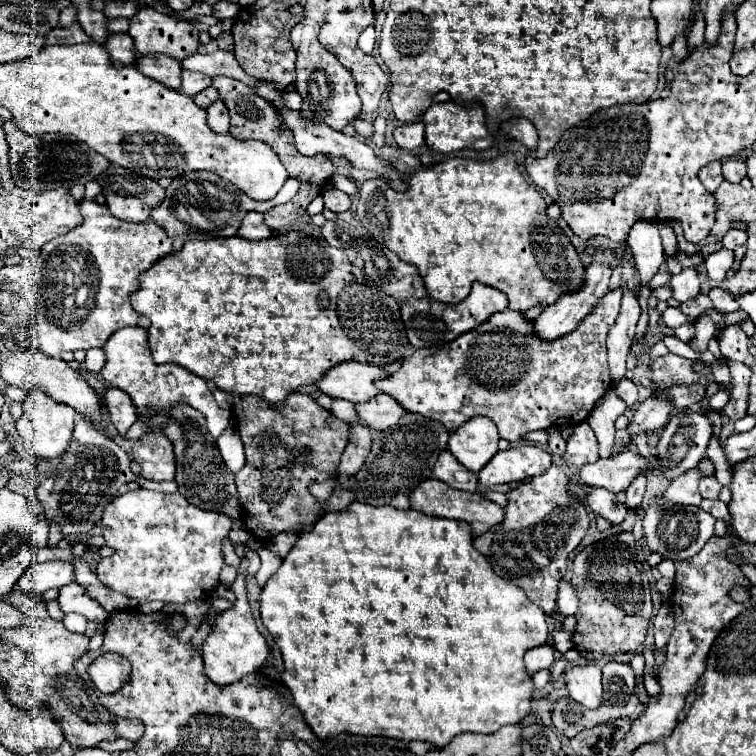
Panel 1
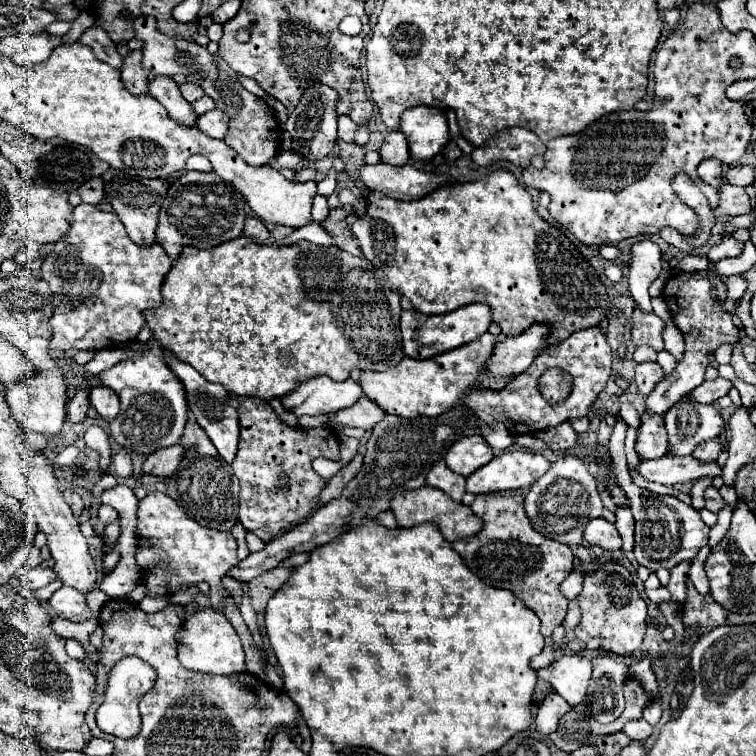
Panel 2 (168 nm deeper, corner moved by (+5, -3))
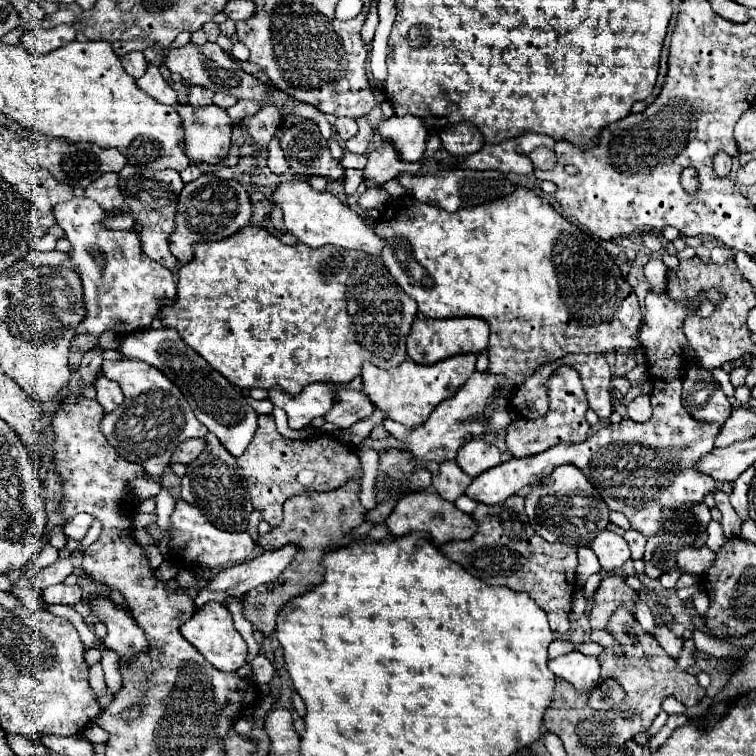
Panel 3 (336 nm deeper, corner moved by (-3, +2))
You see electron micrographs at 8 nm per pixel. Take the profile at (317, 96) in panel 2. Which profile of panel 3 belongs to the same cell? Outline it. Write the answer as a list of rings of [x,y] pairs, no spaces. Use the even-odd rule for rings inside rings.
[[[303,123],[283,133],[283,153],[295,175],[319,175],[327,181],[345,181],[345,169],[331,157],[317,125]]]

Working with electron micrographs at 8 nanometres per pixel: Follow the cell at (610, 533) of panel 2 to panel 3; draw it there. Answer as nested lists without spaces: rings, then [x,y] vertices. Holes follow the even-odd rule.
[[[611,531],[599,533],[591,547],[601,563],[601,573],[611,573],[629,559],[629,545],[621,535],[615,535]]]

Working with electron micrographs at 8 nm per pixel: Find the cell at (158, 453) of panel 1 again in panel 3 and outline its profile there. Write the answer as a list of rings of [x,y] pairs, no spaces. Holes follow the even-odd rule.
[[[203,439],[183,441],[183,445],[179,445],[179,449],[175,449],[173,463],[191,463],[193,459],[199,457],[199,453],[201,453],[203,449],[205,449],[205,441],[203,441]]]

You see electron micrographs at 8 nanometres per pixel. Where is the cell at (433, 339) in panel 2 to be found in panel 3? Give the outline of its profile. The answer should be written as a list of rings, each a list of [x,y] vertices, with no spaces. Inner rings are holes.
[[[417,315],[411,325],[411,337],[407,337],[407,357],[419,365],[433,365],[455,355],[465,355],[465,353],[479,355],[487,349],[487,343],[489,343],[489,329],[477,317],[435,321]]]

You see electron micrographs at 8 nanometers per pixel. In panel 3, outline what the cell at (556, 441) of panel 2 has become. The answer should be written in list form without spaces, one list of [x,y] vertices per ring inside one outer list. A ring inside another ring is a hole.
[[[559,367],[549,379],[549,411],[539,419],[517,419],[505,429],[505,445],[511,457],[531,457],[559,443],[581,443],[589,437],[585,411],[589,409],[579,375],[571,367]]]

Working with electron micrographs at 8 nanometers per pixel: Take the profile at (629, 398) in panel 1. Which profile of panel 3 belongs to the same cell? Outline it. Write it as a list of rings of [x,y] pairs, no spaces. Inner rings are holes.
[[[639,395],[637,399],[633,399],[629,405],[627,405],[627,417],[631,421],[647,421],[651,417],[651,401],[647,395]]]

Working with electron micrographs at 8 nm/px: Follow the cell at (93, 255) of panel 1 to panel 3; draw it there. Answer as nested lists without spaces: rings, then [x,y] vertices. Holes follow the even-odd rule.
[[[75,197],[53,205],[53,217],[71,241],[69,261],[77,263],[77,273],[83,281],[87,317],[77,331],[93,335],[115,331],[119,337],[127,337],[127,333],[147,329],[157,315],[161,301],[175,299],[177,287],[169,269],[143,255],[137,233],[103,229],[103,215],[105,211],[101,205],[87,197]]]

